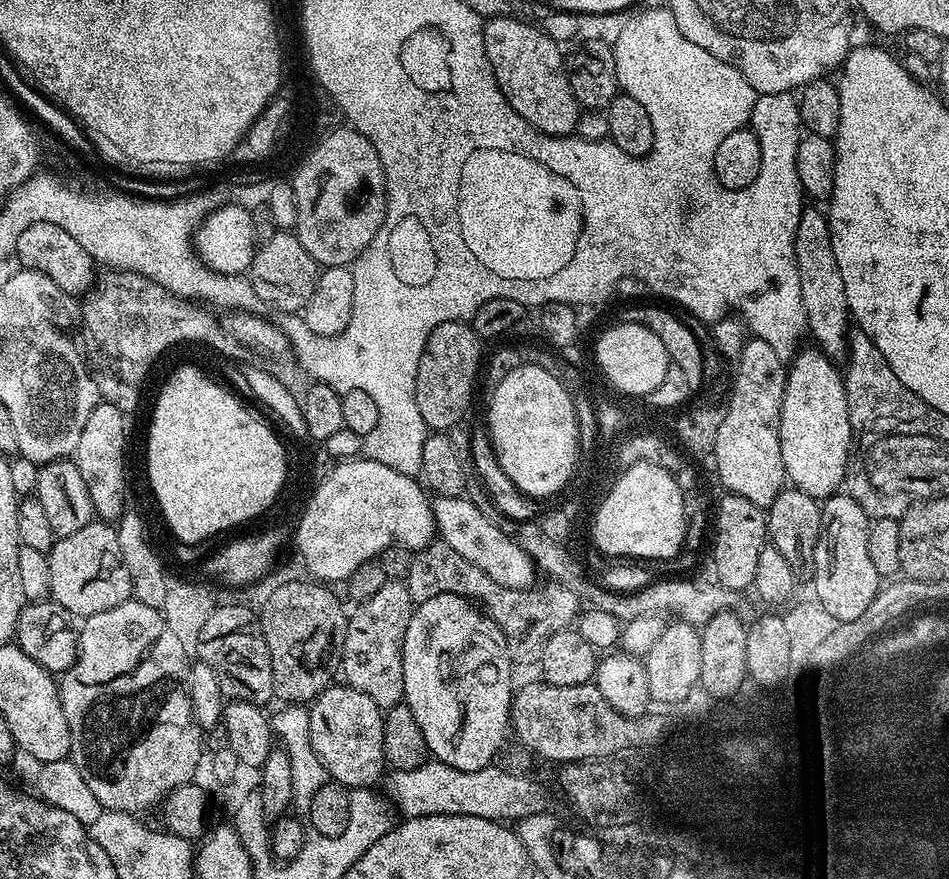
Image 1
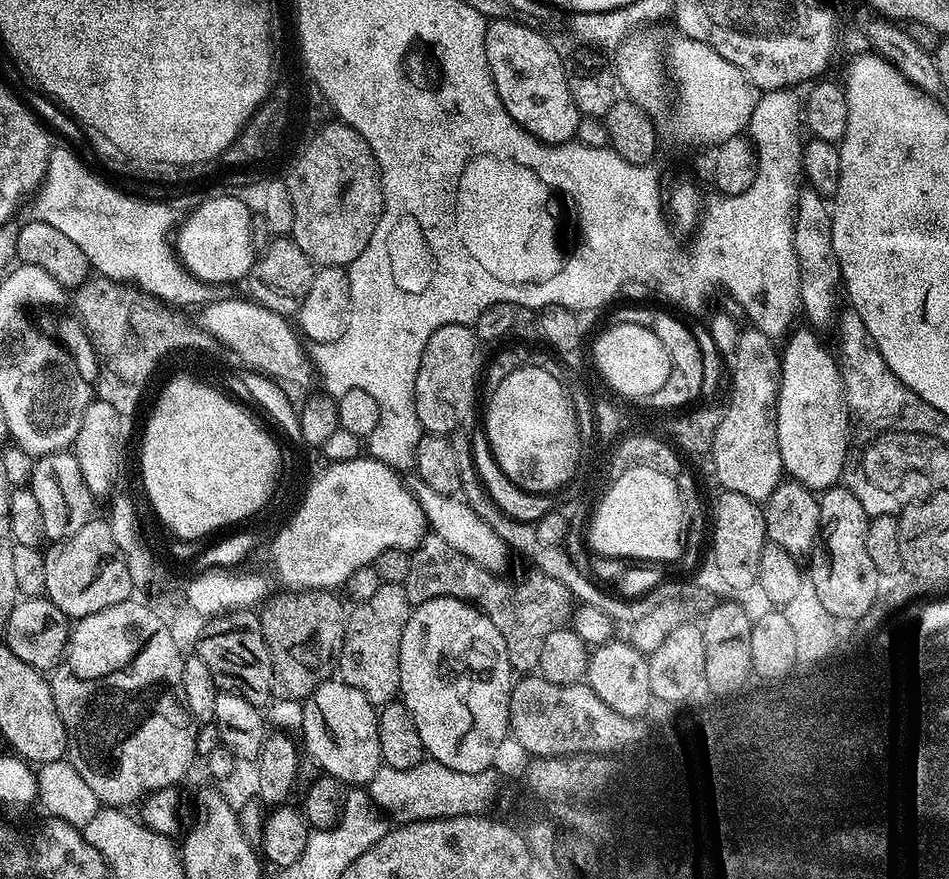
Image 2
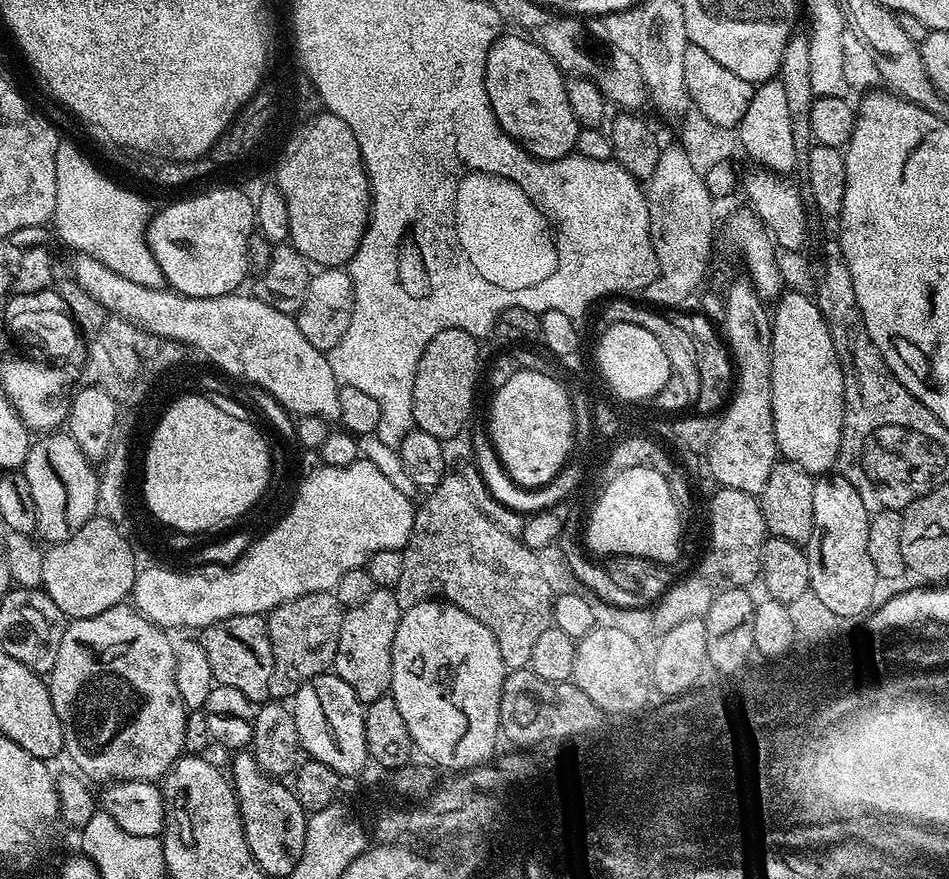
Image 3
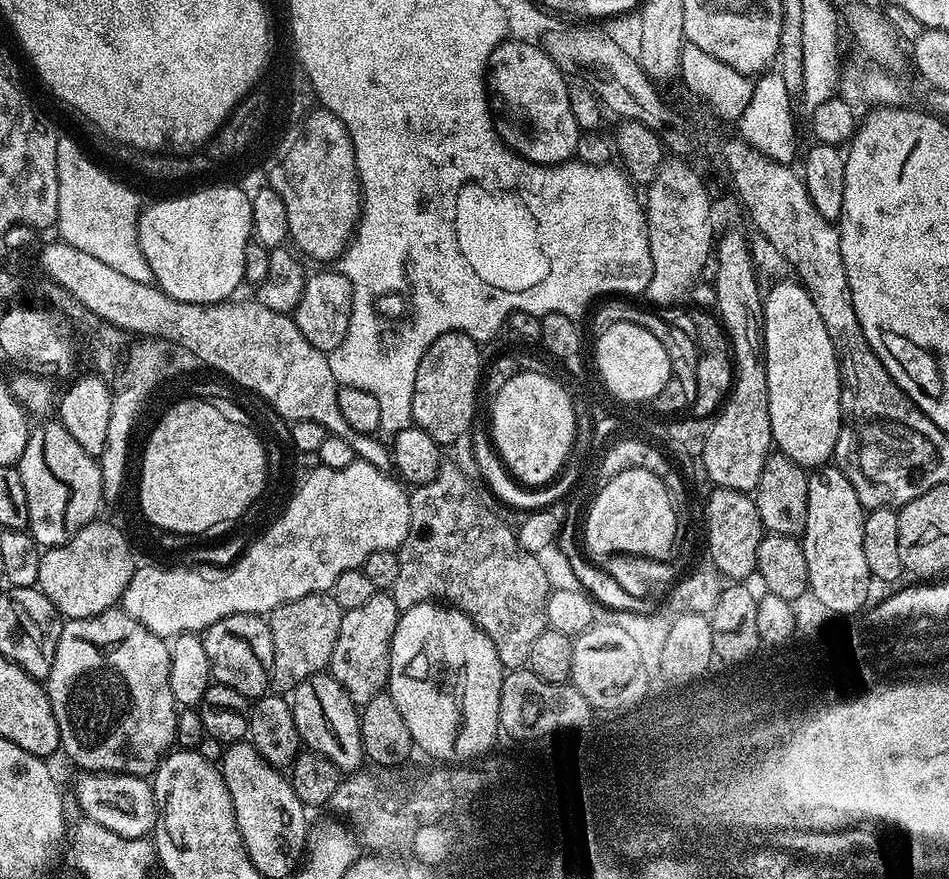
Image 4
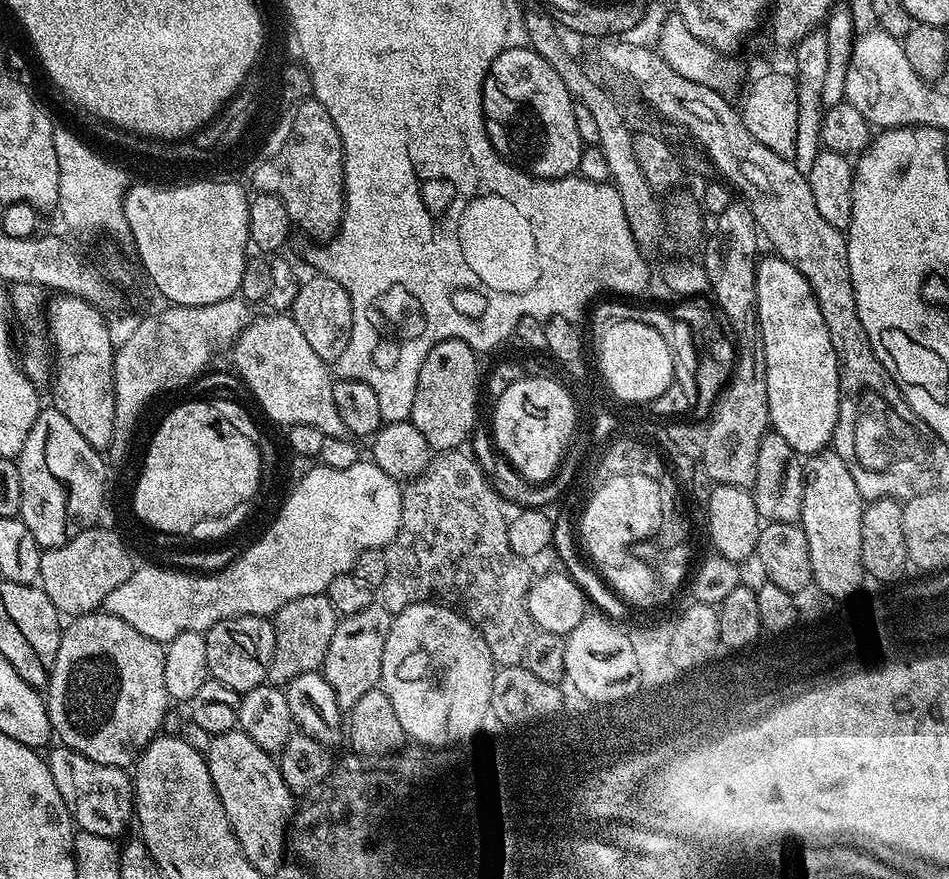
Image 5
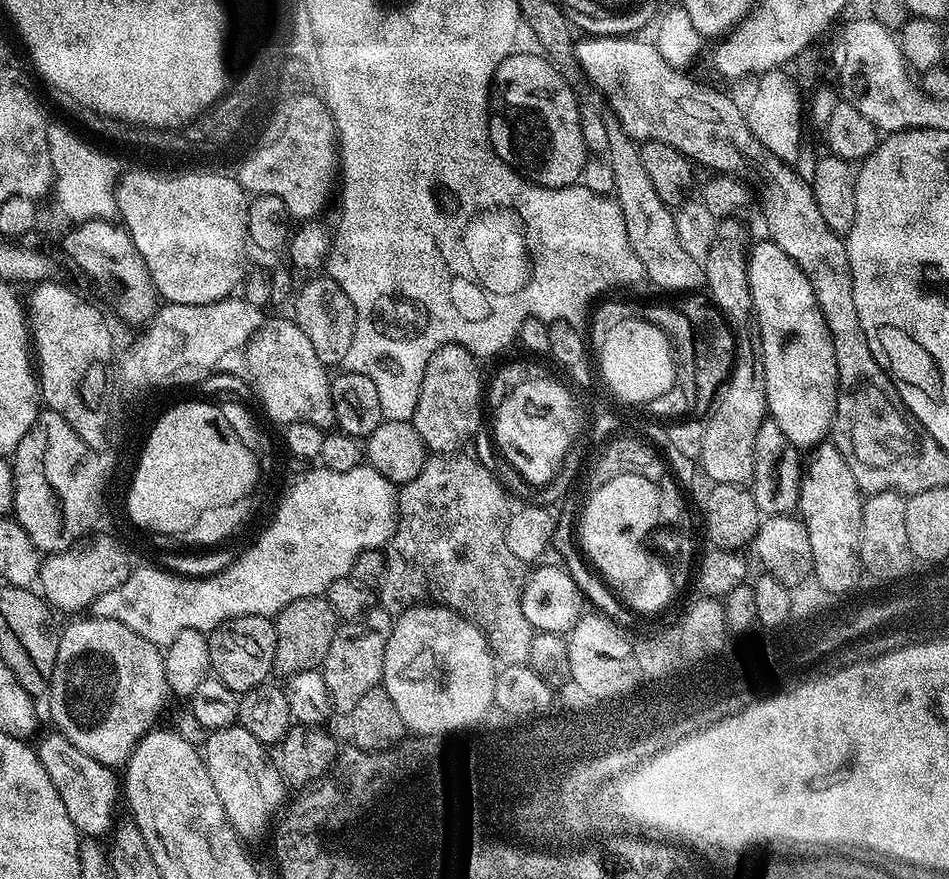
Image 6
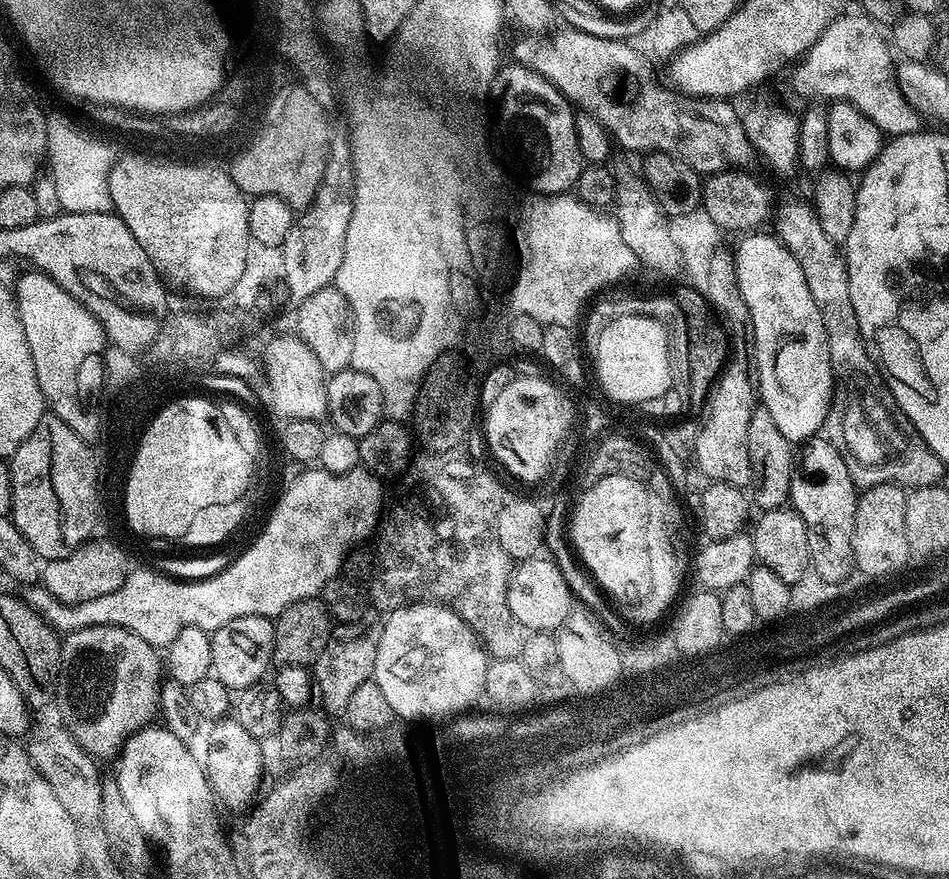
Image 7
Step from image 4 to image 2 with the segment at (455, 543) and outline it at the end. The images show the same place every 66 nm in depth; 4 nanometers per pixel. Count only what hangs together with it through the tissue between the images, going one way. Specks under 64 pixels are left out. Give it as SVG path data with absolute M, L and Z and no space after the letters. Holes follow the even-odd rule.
M435 534L425 535L411 549L408 561L410 574L406 574L403 582L408 603L415 606L430 602L430 598L449 596L475 604L490 622L494 622L494 626L498 626L498 634L502 634L506 642L510 666L517 673L522 674L529 665L538 663L542 642L546 642L550 630L558 630L569 623L573 598L562 582L550 578L545 572L532 570L521 580L503 580L503 575L488 572Z

